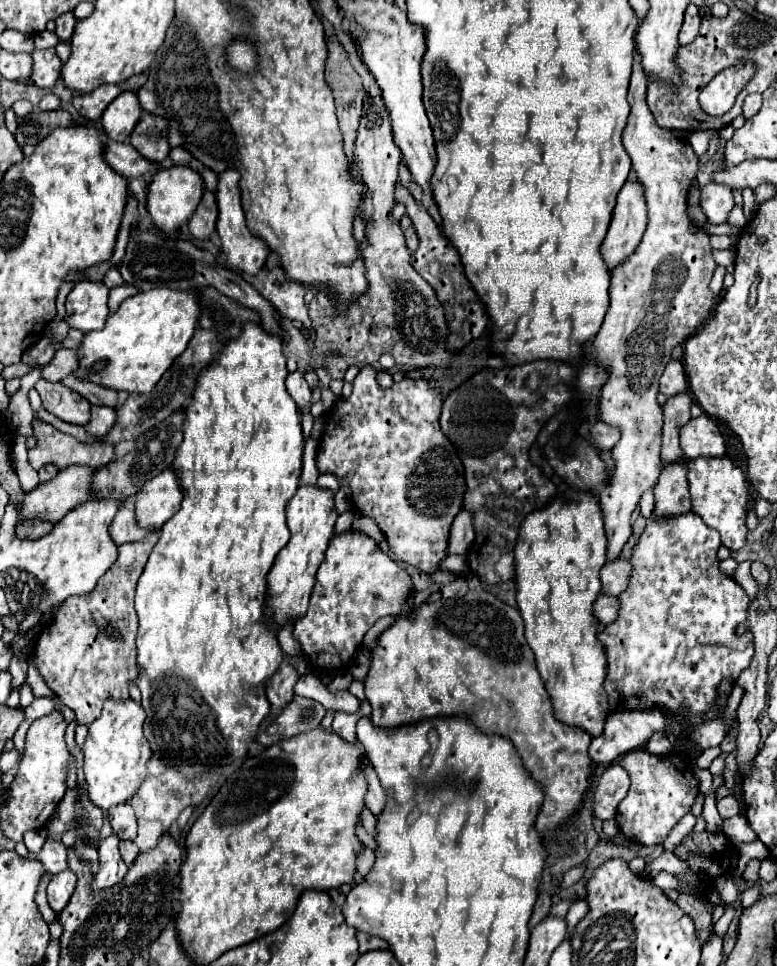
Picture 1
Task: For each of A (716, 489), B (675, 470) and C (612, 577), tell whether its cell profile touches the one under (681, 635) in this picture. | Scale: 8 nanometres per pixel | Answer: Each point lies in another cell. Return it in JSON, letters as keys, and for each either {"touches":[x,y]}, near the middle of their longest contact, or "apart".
{"A":{"touches":[708,525]},"B":{"touches":[672,515]},"C":{"touches":[627,578]}}

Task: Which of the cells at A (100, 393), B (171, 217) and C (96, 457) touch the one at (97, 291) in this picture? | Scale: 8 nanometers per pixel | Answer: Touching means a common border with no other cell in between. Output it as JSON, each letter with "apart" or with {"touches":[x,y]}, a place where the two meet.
{"A":"apart","B":"apart","C":"apart"}

